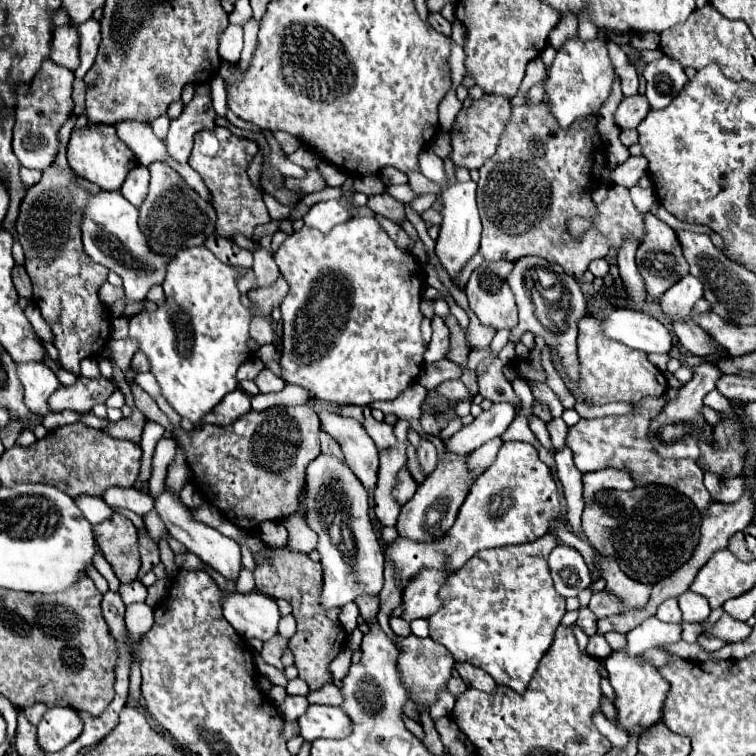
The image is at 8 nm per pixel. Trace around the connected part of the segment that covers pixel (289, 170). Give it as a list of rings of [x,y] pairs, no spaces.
[[[267,132],[265,136],[267,136],[269,144],[271,144],[271,166],[273,166],[281,176],[295,176],[295,178],[303,178],[307,172],[305,172],[301,166],[297,166],[297,164],[293,164],[293,162],[287,160],[285,152],[279,148],[279,142],[273,138],[273,134]]]

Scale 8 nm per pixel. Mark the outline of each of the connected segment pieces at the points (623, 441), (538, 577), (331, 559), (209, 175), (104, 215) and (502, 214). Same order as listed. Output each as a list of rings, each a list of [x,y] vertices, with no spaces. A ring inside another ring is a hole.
[[[665,394],[659,398],[643,398],[643,402],[633,404],[635,410],[631,414],[581,420],[569,428],[567,448],[571,448],[571,452],[575,454],[575,466],[579,466],[581,474],[603,470],[603,468],[627,470],[637,486],[649,486],[649,484],[671,486],[673,490],[687,494],[687,498],[691,498],[691,502],[701,510],[701,514],[707,514],[711,496],[709,496],[707,488],[703,486],[703,472],[697,466],[697,462],[661,458],[647,438],[651,418],[655,418],[663,410],[665,402],[667,402]]]
[[[553,532],[537,538],[529,544],[503,546],[479,550],[463,568],[459,568],[447,584],[441,588],[443,608],[429,618],[431,638],[443,644],[457,662],[469,662],[487,674],[501,686],[513,688],[515,692],[527,690],[529,680],[533,678],[539,660],[549,650],[555,630],[561,624],[565,610],[565,598],[559,596],[553,588],[553,580],[547,566],[547,556],[557,546],[557,536]]]
[[[319,454],[305,470],[305,522],[317,532],[317,552],[323,564],[323,608],[341,608],[357,596],[377,596],[383,588],[383,548],[369,518],[369,492],[351,468],[331,456]]]
[[[227,128],[203,130],[195,136],[195,144],[189,156],[189,166],[201,174],[205,186],[211,194],[211,206],[217,212],[217,226],[215,232],[223,238],[233,240],[237,234],[251,238],[259,224],[267,224],[269,212],[263,204],[263,190],[253,186],[247,176],[247,166],[251,164],[253,156],[257,154],[257,144],[253,140],[241,138],[231,134]]]
[[[99,192],[91,194],[85,210],[83,210],[83,244],[85,252],[91,260],[101,266],[107,266],[115,274],[123,278],[125,300],[113,304],[113,318],[119,318],[127,302],[145,300],[145,294],[151,286],[163,284],[167,266],[173,258],[163,258],[163,254],[155,254],[151,246],[147,246],[147,236],[139,228],[139,210],[121,196],[121,192]]]
[[[545,102],[515,106],[497,152],[479,168],[477,206],[483,222],[481,254],[485,260],[513,262],[521,256],[539,256],[563,266],[567,274],[579,280],[591,260],[605,258],[609,246],[607,238],[597,234],[599,230],[587,230],[579,238],[567,230],[567,220],[573,216],[595,218],[591,190],[601,182],[601,146],[605,170],[607,150],[597,132],[597,112],[563,130],[555,126]]]

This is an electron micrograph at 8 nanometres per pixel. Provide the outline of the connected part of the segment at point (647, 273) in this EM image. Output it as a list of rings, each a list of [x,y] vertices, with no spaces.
[[[651,212],[645,214],[645,236],[643,242],[637,248],[635,262],[639,262],[639,274],[647,286],[647,292],[653,298],[659,298],[665,290],[669,290],[673,284],[677,284],[685,274],[689,274],[687,260],[681,254],[681,244],[677,240],[677,234],[659,218],[655,218]]]

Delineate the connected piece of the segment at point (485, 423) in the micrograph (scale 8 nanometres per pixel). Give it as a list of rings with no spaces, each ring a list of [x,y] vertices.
[[[507,402],[493,404],[491,410],[481,412],[471,424],[463,426],[451,438],[445,438],[443,444],[449,452],[465,456],[467,452],[473,452],[481,444],[489,442],[491,438],[501,436],[509,428],[513,418],[515,418],[515,410],[511,404],[507,404]]]

